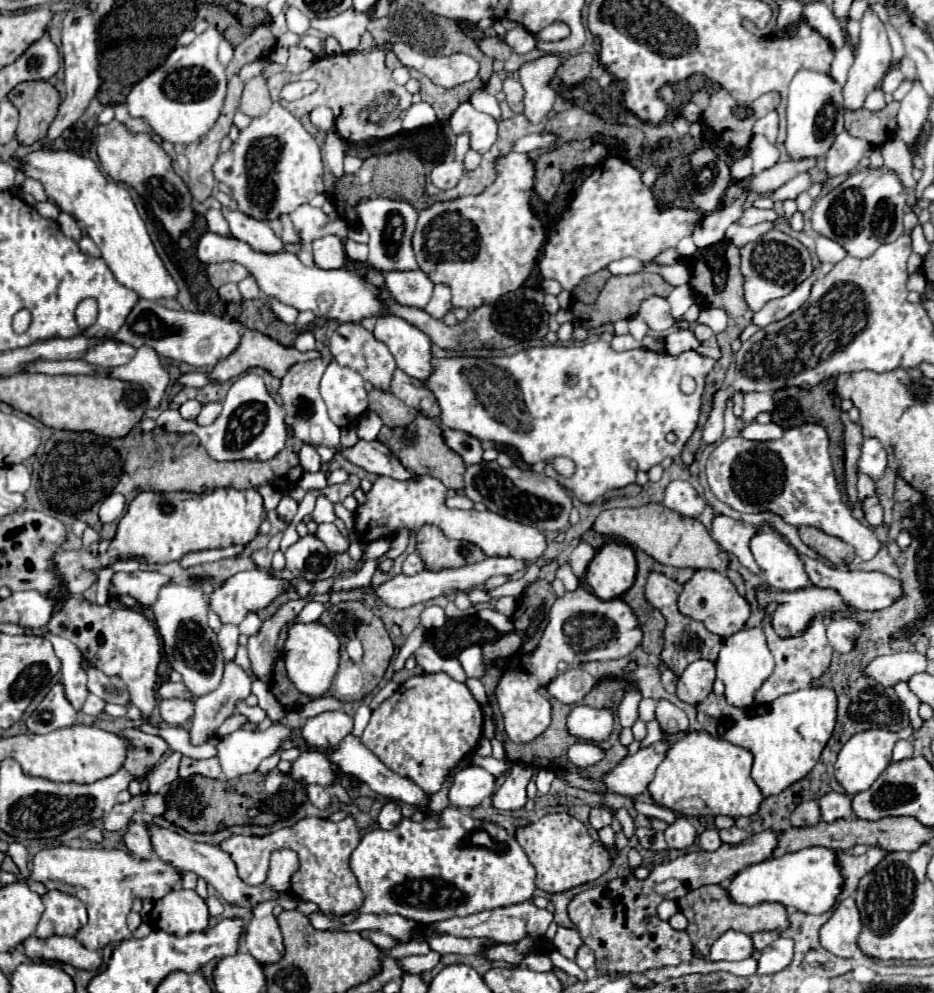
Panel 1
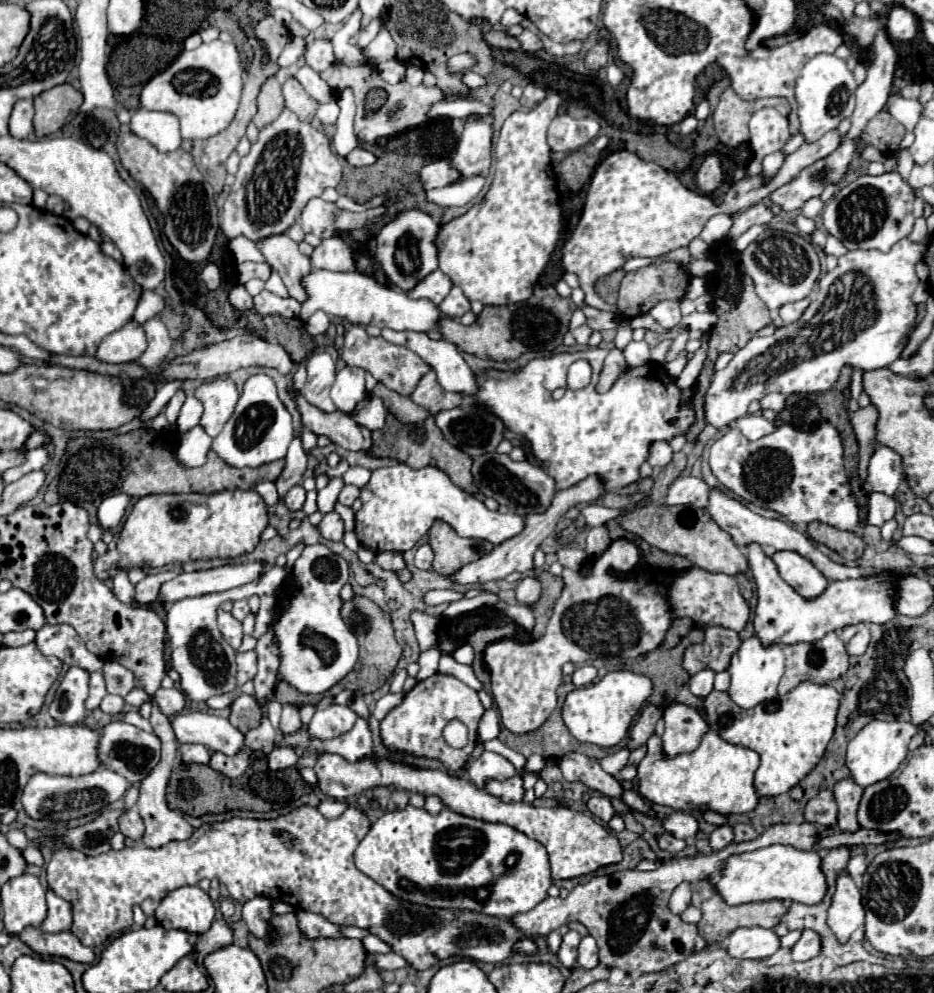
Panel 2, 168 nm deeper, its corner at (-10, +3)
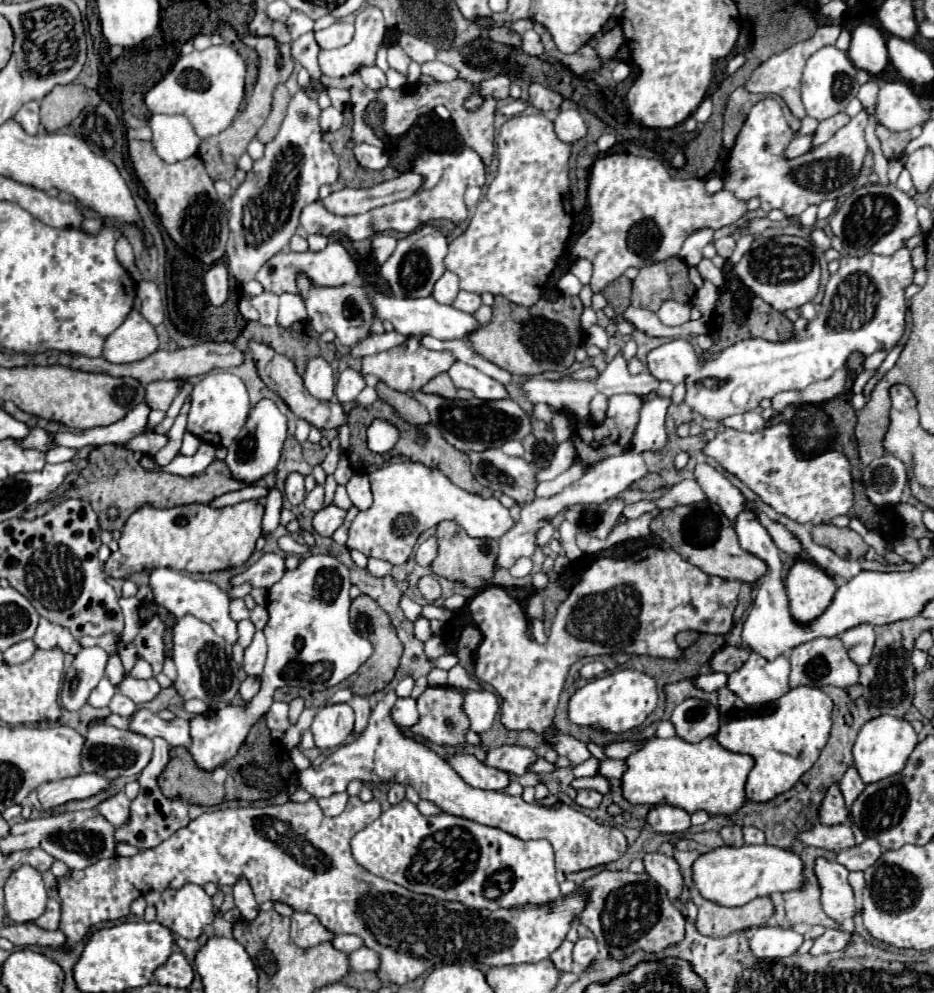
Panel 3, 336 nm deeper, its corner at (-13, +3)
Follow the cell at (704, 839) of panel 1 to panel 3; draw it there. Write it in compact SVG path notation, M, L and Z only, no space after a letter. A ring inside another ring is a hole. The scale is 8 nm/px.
M722 827L720 829L720 837L724 841L724 845L728 847L742 847L744 839L742 839L742 829L740 827Z

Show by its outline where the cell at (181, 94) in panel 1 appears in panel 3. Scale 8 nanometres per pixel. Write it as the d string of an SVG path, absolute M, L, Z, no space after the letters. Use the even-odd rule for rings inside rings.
M212 45L204 51L182 55L172 71L146 93L150 113L180 113L186 115L198 137L218 135L234 121L244 99L246 63L230 45Z

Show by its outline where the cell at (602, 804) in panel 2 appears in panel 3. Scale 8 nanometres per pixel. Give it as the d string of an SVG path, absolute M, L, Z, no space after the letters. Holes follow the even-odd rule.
M580 789L576 803L580 807L588 807L588 809L596 809L602 803L602 795L598 791L590 791L590 789Z

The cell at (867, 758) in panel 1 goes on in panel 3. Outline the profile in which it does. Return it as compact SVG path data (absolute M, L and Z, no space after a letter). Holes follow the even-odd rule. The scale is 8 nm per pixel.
M880 715L880 717L868 721L860 729L856 743L854 743L854 767L858 769L858 773L866 785L882 781L904 769L906 759L914 751L916 743L918 743L916 731L906 719L896 719L892 715Z

